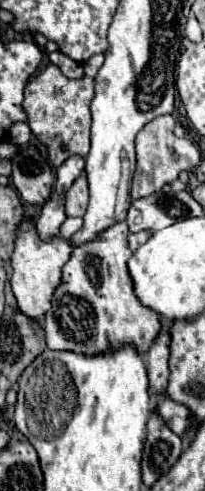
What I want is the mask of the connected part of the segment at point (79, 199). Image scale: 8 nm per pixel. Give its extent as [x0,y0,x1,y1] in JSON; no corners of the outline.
[66,176,88,216]

